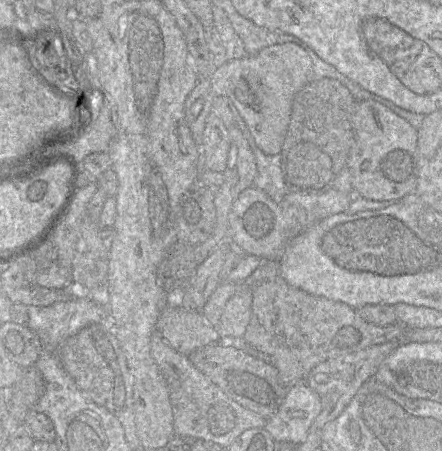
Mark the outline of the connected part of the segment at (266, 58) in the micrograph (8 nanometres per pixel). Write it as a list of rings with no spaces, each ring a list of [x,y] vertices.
[[[294,43],[276,44],[266,47],[253,56],[227,61],[209,78],[199,78],[185,101],[185,118],[196,145],[201,149],[205,121],[212,111],[213,100],[218,96],[227,97],[249,128],[256,145],[266,155],[280,154],[287,133],[294,96],[311,82],[312,62],[307,53]]]

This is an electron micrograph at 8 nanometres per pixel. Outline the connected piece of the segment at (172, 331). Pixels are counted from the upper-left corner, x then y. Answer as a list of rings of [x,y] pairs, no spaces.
[[[166,305],[158,322],[156,331],[161,333],[162,338],[177,352],[189,356],[194,351],[218,343],[220,337],[215,328],[209,325],[202,315],[202,311],[190,311],[181,307]]]

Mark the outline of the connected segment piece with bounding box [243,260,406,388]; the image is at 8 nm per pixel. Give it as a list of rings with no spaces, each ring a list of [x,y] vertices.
[[[264,260],[245,282],[253,296],[251,319],[243,340],[257,351],[268,355],[286,388],[304,383],[309,372],[318,364],[342,355],[351,354],[370,346],[389,342],[401,337],[406,330],[396,322],[388,326],[378,326],[367,322],[358,311],[349,305],[314,296],[290,286],[280,275],[278,261]]]

